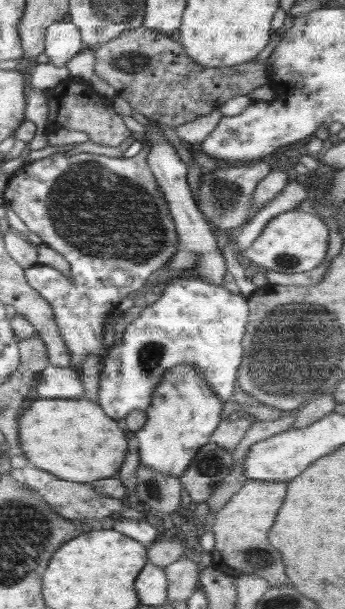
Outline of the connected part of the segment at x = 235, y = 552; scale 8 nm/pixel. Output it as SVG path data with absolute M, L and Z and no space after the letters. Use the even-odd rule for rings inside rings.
M247 480L216 513L209 526L215 536L214 549L211 551L211 566L214 569L234 578L240 575L256 574L267 580L270 587L277 587L286 582L282 556L268 542L268 532L286 496L286 486L287 483L284 481Z

